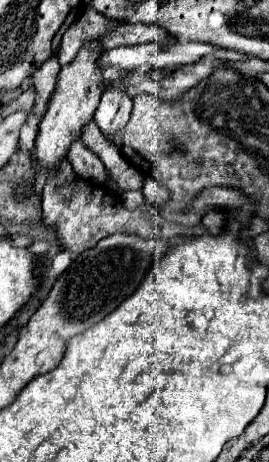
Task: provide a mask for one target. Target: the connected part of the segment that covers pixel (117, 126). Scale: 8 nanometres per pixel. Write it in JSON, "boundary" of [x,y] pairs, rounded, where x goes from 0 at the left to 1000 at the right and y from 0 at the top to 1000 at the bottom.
{"boundary":[[[416,190],[416,199],[379,203],[349,260],[372,286],[416,299],[424,290],[446,290],[461,281],[461,273],[483,260],[483,242],[491,242],[483,208],[461,208],[461,199],[431,199],[431,190]]]}

